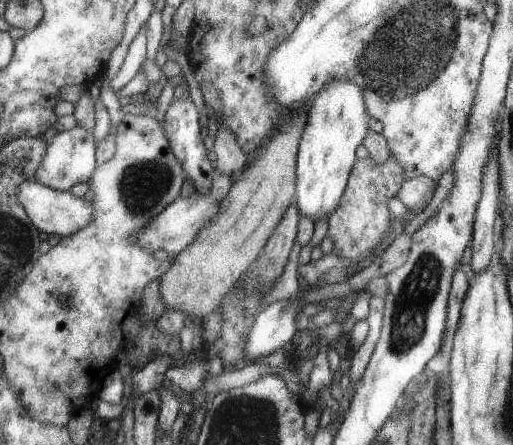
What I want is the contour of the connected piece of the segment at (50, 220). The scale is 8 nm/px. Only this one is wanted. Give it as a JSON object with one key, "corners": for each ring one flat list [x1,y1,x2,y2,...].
{"corners":[[27,180,22,183,19,186,17,197,27,215,38,227,38,230,49,235,72,236,78,234,93,221,95,211,93,201,90,202,85,198,76,197,70,191,55,191,53,188,47,187,36,180]]}

